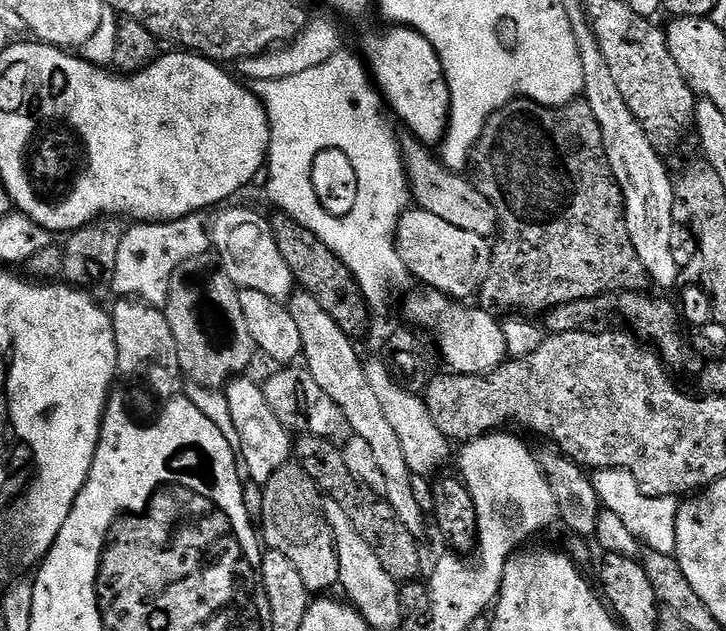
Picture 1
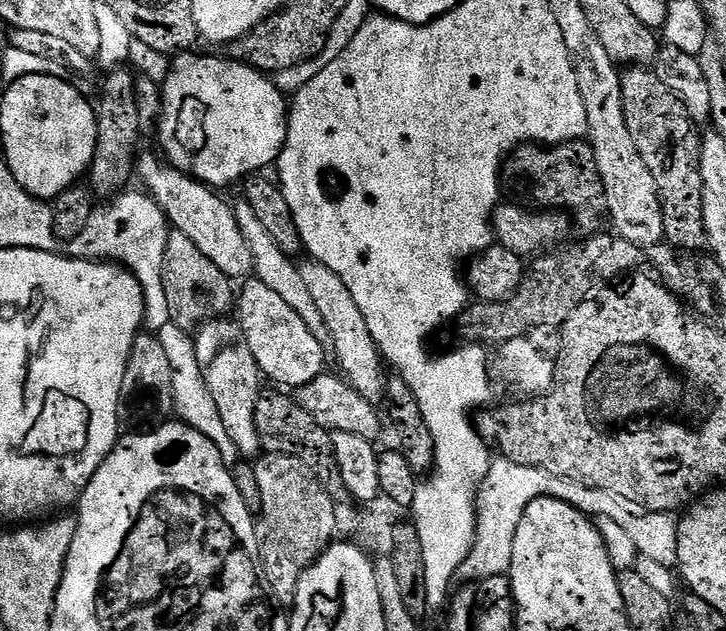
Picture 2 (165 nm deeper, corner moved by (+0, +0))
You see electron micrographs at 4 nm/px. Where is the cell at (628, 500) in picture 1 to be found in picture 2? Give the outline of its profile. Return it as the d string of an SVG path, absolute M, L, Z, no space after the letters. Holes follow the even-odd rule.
M496 458L491 461L489 473L481 483L480 494L476 504L476 540L473 542L473 548L462 562L459 571L459 579L464 582L479 582L486 578L495 576L508 576L512 570L512 559L514 558L514 534L518 534L518 522L522 522L522 514L526 514L526 506L538 498L558 498L570 506L574 506L583 512L589 518L601 516L602 518L611 518L618 522L626 534L630 534L630 539L639 555L651 558L653 561L675 569L678 566L678 532L679 521L671 513L661 512L641 512L635 504L632 504L626 498L618 498L618 494L610 494L610 490L598 490L594 486L582 486L582 482L574 482L574 478L562 478L558 474L550 474L550 470L542 470L534 466L522 466L522 462Z

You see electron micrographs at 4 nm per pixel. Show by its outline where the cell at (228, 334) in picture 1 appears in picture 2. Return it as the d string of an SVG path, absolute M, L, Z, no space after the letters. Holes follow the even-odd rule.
M170 230L164 258L163 282L172 324L178 326L179 329L192 332L213 314L229 313L226 311L231 306L233 309L236 294L234 288L232 292L231 279L224 275L212 260L200 252L186 234L180 230Z

